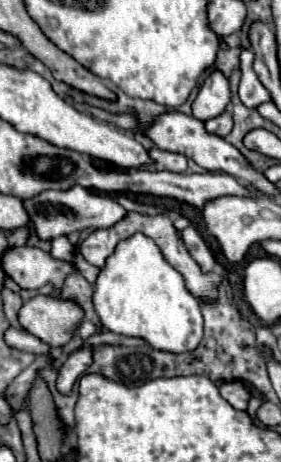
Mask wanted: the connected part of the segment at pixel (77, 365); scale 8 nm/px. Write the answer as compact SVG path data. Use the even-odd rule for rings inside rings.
M80 349L72 353L66 363L58 369L58 379L56 379L56 389L62 395L70 395L74 383L86 373L86 369L92 363L92 349Z

